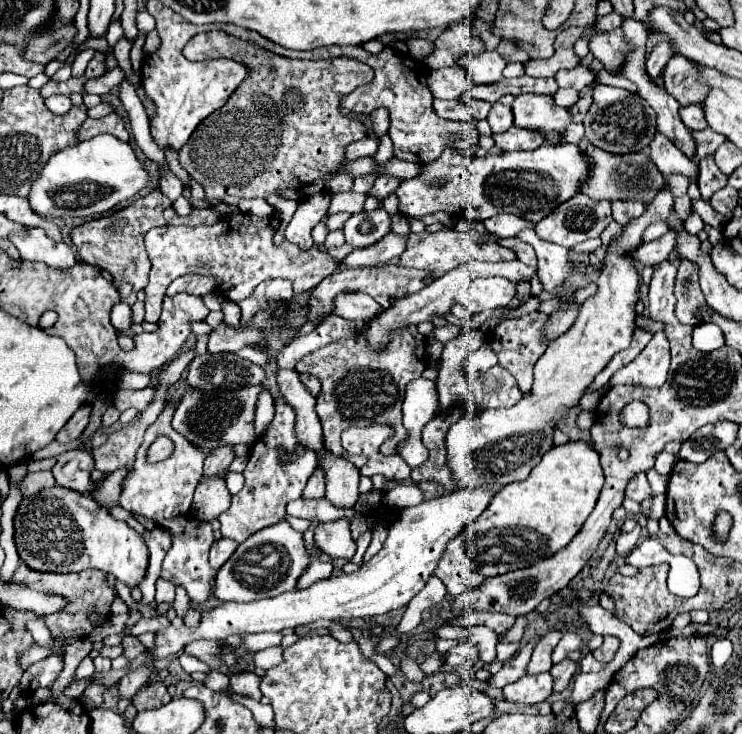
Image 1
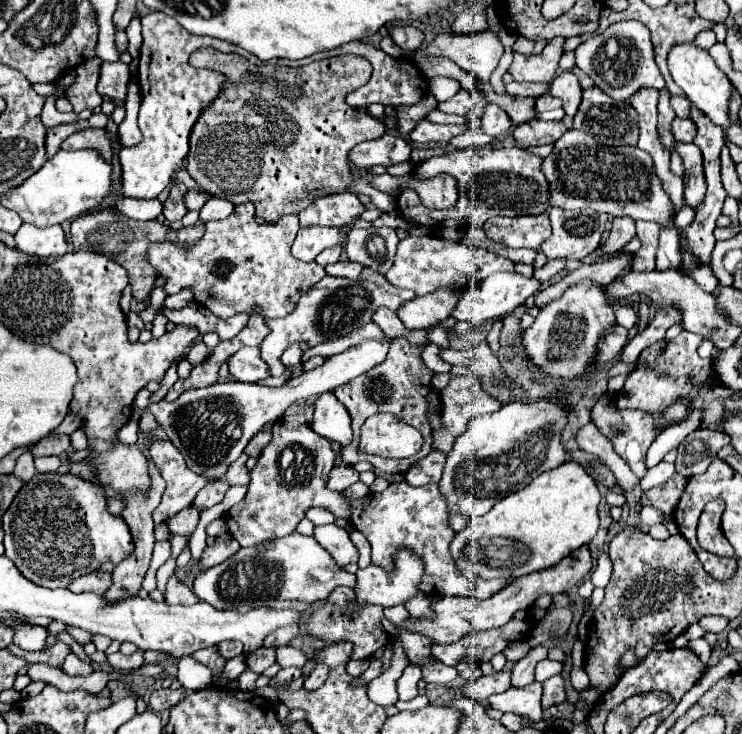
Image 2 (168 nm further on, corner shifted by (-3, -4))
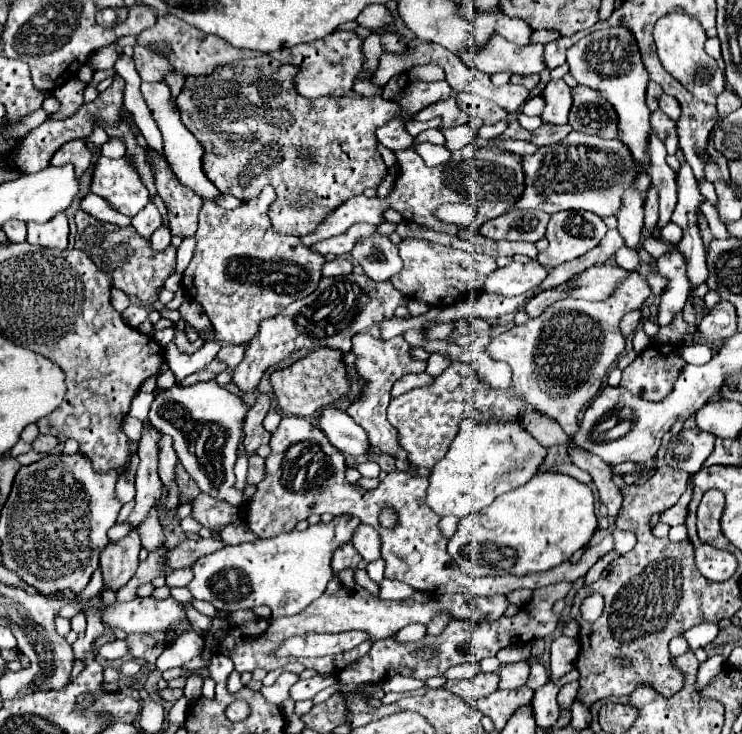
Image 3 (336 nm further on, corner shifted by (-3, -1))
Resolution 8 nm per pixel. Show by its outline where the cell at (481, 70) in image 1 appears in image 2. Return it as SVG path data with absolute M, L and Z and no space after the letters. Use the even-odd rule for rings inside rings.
M492 29L480 33L438 33L426 51L416 51L416 59L422 55L442 55L452 59L458 67L472 73L474 77L488 81L504 53L502 43L498 41Z

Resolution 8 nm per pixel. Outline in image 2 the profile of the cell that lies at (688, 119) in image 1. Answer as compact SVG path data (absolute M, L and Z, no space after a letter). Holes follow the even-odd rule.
M674 119L672 121L672 135L674 135L674 143L690 143L696 135L696 127L690 119Z

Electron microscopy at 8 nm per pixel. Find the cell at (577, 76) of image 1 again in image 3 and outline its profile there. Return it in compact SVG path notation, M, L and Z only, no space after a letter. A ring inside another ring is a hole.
M550 80L544 88L546 108L542 112L542 122L566 124L568 112L572 108L572 88L564 80Z

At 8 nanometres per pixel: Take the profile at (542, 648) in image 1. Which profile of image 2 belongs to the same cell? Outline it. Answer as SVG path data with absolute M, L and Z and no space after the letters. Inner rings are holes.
M534 647L530 649L530 653L520 659L518 663L514 663L512 667L512 687L526 687L530 683L534 683L534 667L538 661L546 659L548 649L546 647Z

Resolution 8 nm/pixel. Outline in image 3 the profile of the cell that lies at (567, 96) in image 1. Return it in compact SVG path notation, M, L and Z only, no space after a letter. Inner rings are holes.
M538 94L538 96L534 96L534 98L530 98L526 104L524 104L524 108L522 108L522 112L524 114L528 114L528 116L540 116L542 114L542 110L544 110L544 96L542 94Z

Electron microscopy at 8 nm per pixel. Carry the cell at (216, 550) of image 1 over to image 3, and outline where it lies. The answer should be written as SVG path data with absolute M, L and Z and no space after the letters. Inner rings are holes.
M212 536L212 538L206 538L206 540L184 540L174 550L168 550L166 562L172 568L186 568L186 566L192 566L198 558L212 554L212 552L224 548L224 546L226 544L220 536Z

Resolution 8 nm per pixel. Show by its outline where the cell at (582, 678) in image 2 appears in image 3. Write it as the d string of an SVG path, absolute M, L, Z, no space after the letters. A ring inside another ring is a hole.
M568 682L560 688L558 692L558 702L562 708L570 708L570 704L576 700L576 694L578 694L578 688L580 688L580 682Z

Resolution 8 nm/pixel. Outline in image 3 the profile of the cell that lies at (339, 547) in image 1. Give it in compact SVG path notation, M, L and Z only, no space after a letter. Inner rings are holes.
M346 542L346 544L342 544L342 546L334 552L334 556L332 556L332 568L334 568L336 572L346 570L346 568L352 568L352 570L354 570L360 560L362 560L362 556L356 552L356 548L354 548L350 542Z

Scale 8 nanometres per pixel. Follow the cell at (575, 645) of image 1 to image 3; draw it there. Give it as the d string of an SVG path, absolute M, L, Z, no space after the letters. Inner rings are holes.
M530 660L530 668L532 668L532 676L528 678L526 686L536 690L536 688L540 688L542 684L548 682L548 670L544 668L544 664L540 660Z

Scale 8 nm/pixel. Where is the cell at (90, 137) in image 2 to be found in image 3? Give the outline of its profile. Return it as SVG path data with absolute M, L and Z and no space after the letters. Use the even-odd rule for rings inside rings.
M72 140L66 142L50 160L54 166L62 166L66 162L72 162L78 168L78 176L92 166L92 150L86 146L84 140Z

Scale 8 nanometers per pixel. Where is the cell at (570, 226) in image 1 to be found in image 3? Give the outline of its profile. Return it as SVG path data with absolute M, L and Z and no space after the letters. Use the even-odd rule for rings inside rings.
M558 212L552 214L546 238L548 238L548 248L538 254L538 262L546 268L552 270L554 266L574 260L588 250L592 250L606 234L606 224L600 216L594 212Z

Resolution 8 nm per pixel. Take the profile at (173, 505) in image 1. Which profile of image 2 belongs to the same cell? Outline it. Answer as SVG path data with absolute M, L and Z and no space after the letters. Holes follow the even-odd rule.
M150 439L150 457L166 481L162 503L154 509L154 523L164 523L180 509L192 505L196 493L206 485L206 479L190 471L170 441Z

